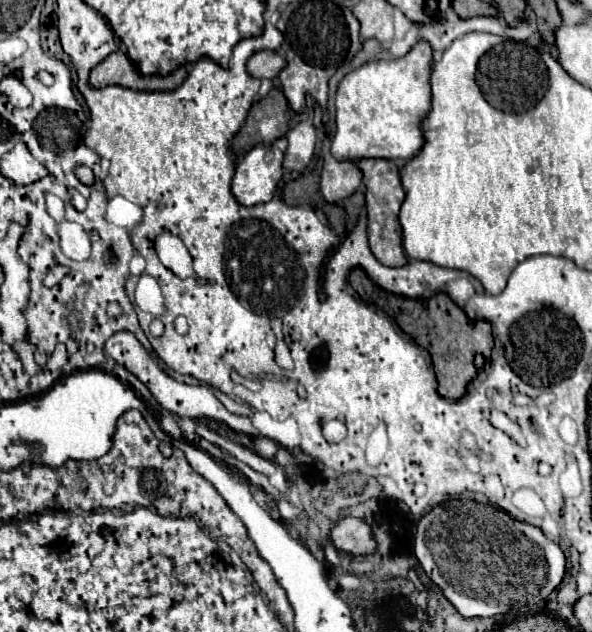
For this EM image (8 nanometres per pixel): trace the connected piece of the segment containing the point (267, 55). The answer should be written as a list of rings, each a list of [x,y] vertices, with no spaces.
[[[259,50],[247,60],[247,72],[259,80],[275,78],[285,64],[287,62],[281,54],[273,52],[273,50]]]

